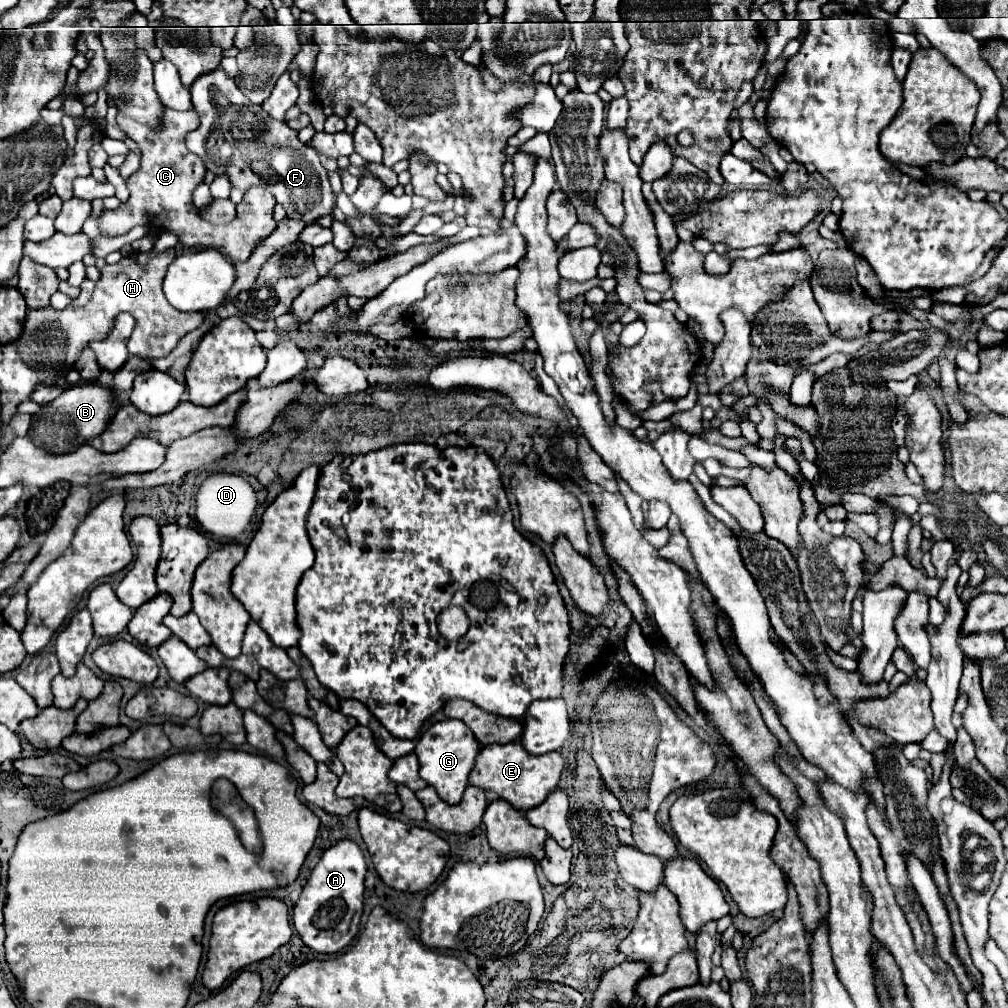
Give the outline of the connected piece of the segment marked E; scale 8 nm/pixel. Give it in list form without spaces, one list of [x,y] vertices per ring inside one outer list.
[[[521,742],[489,744],[489,746],[481,748],[481,752],[477,756],[477,764],[469,776],[469,784],[479,786],[483,790],[491,790],[491,792],[499,794],[499,798],[507,800],[513,808],[527,812],[527,810],[539,806],[555,790],[563,768],[565,768],[565,762],[559,752],[533,756],[523,748]]]

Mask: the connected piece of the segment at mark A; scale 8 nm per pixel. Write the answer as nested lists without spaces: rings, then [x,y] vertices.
[[[339,840],[321,854],[321,860],[313,868],[295,908],[293,926],[299,932],[305,946],[321,954],[337,954],[345,950],[359,932],[359,920],[363,914],[367,862],[361,848],[353,840]]]

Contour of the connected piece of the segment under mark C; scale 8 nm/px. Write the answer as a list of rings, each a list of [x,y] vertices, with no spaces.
[[[163,108],[159,126],[147,126],[131,120],[123,112],[117,112],[117,126],[139,146],[141,168],[127,178],[127,188],[131,192],[129,200],[117,210],[103,212],[99,228],[105,236],[119,236],[129,232],[133,226],[147,226],[159,232],[173,232],[183,248],[215,248],[223,252],[233,264],[237,264],[251,256],[257,240],[269,236],[275,230],[275,196],[265,186],[255,184],[245,192],[243,200],[237,204],[237,216],[229,224],[211,224],[195,208],[191,194],[203,182],[205,164],[197,154],[187,150],[185,134],[199,126],[197,112]]]

